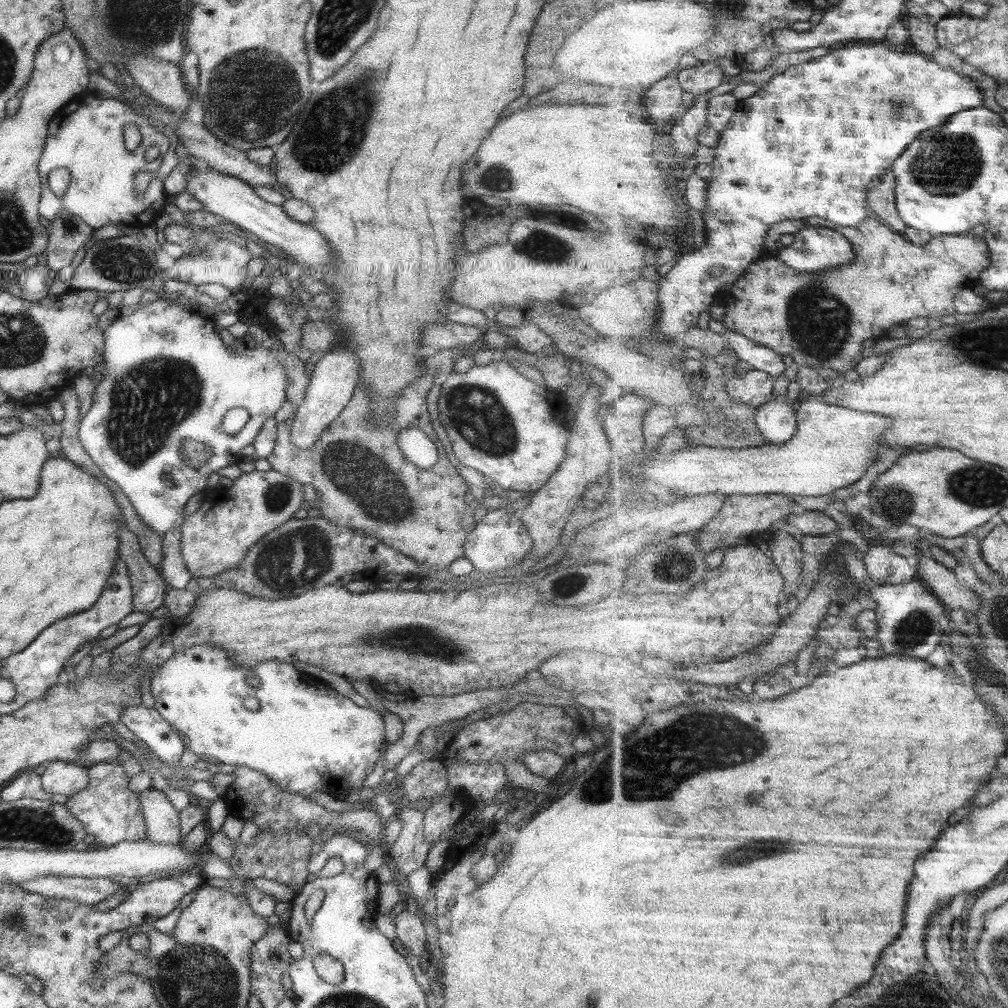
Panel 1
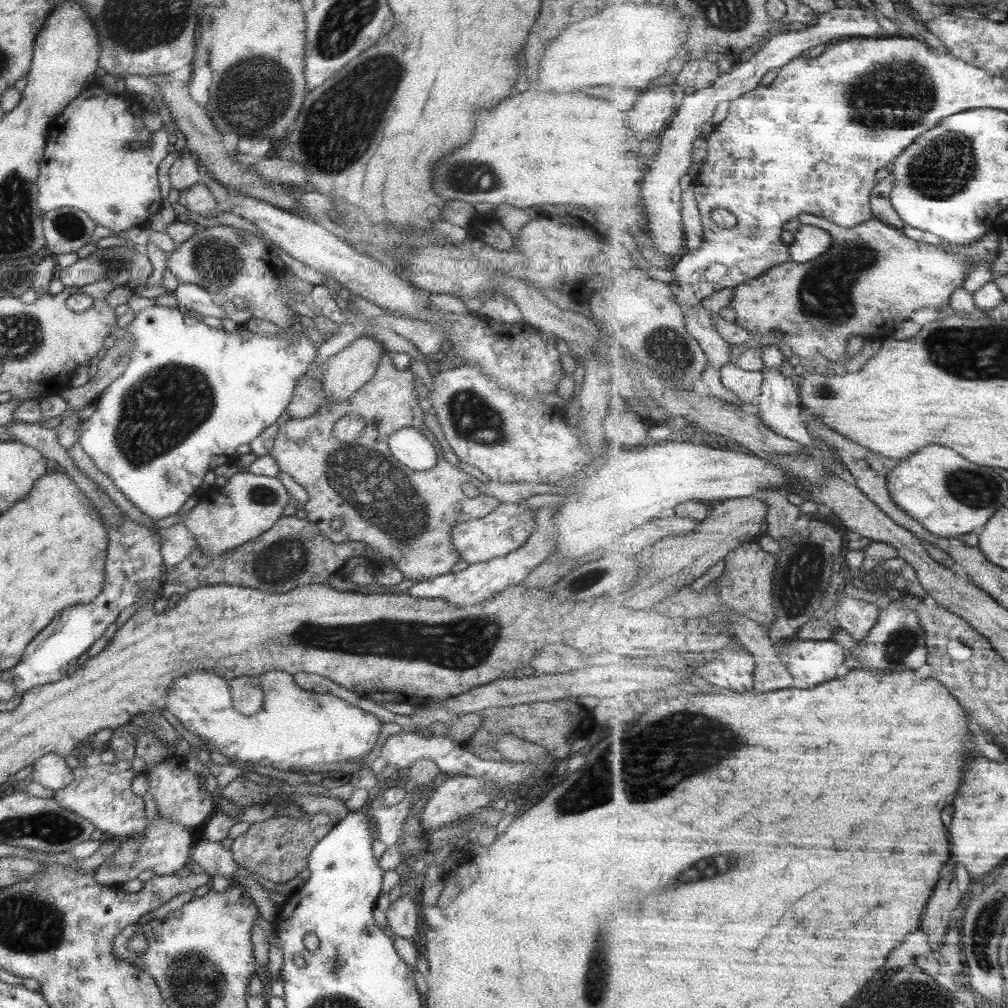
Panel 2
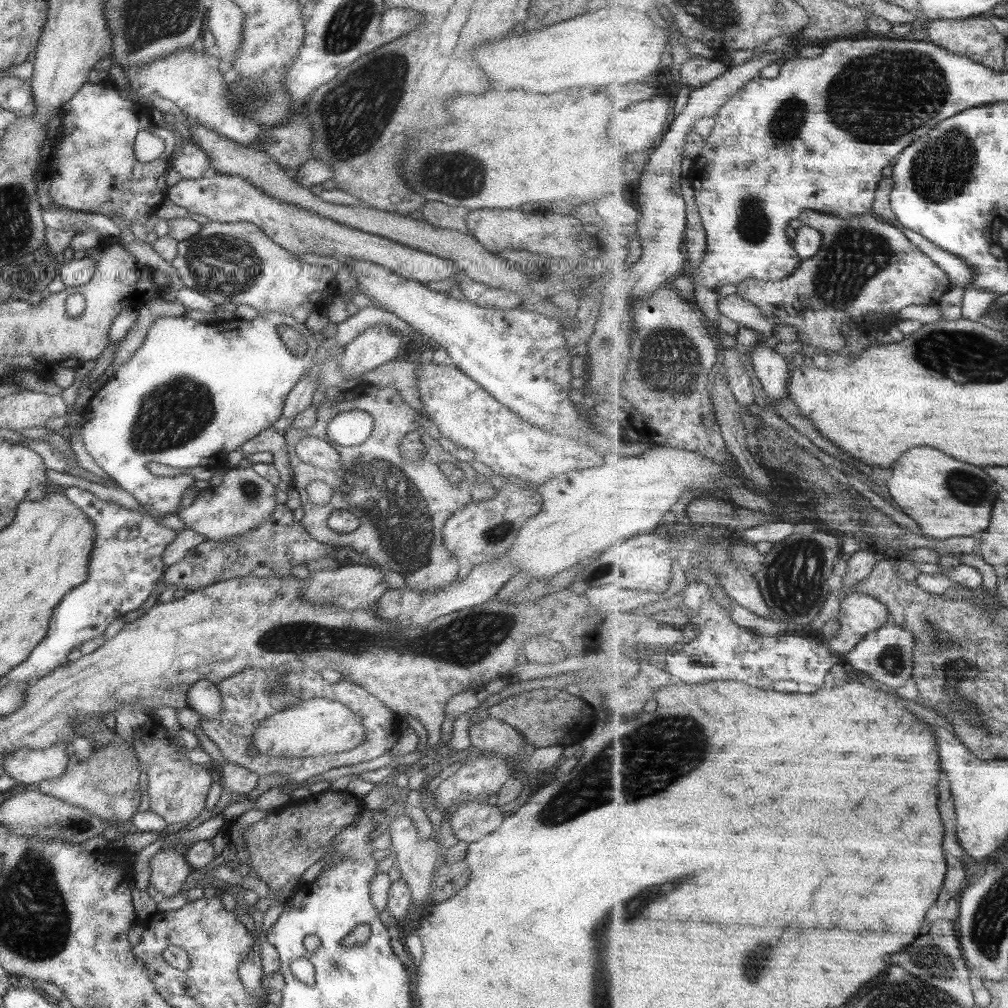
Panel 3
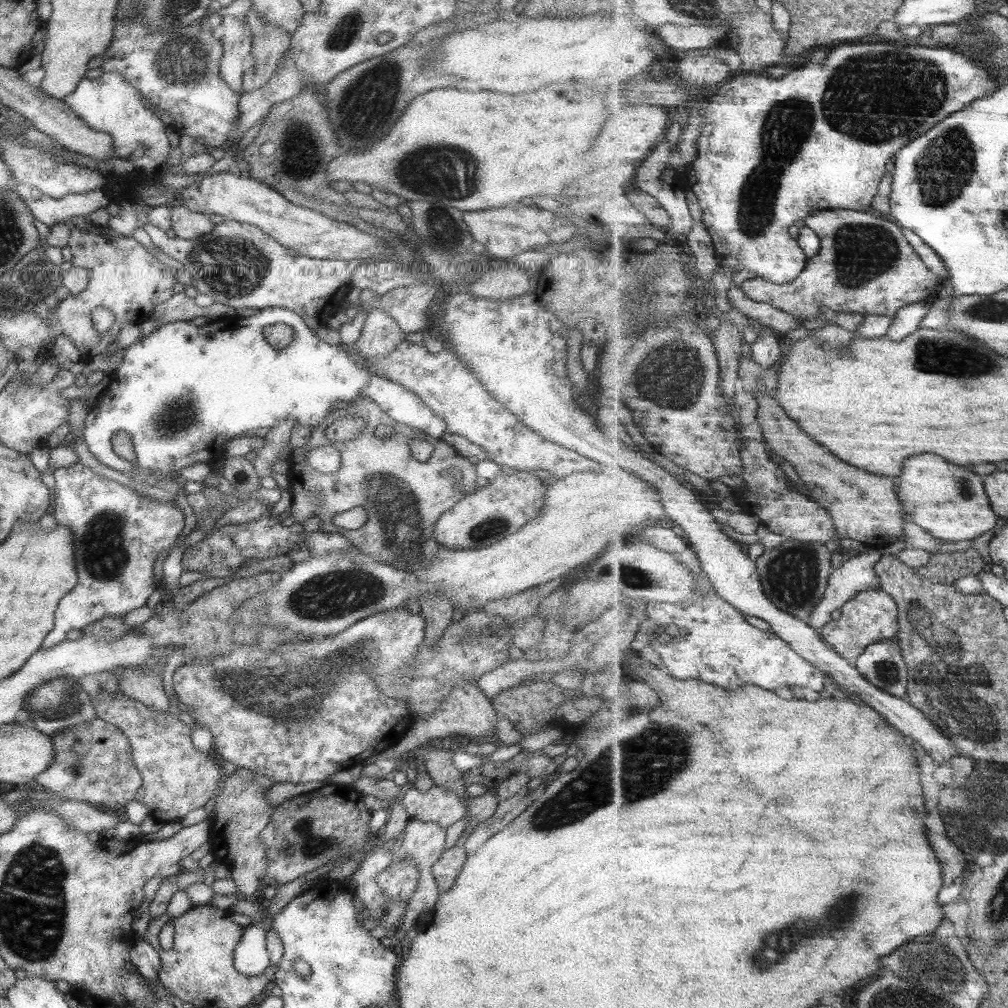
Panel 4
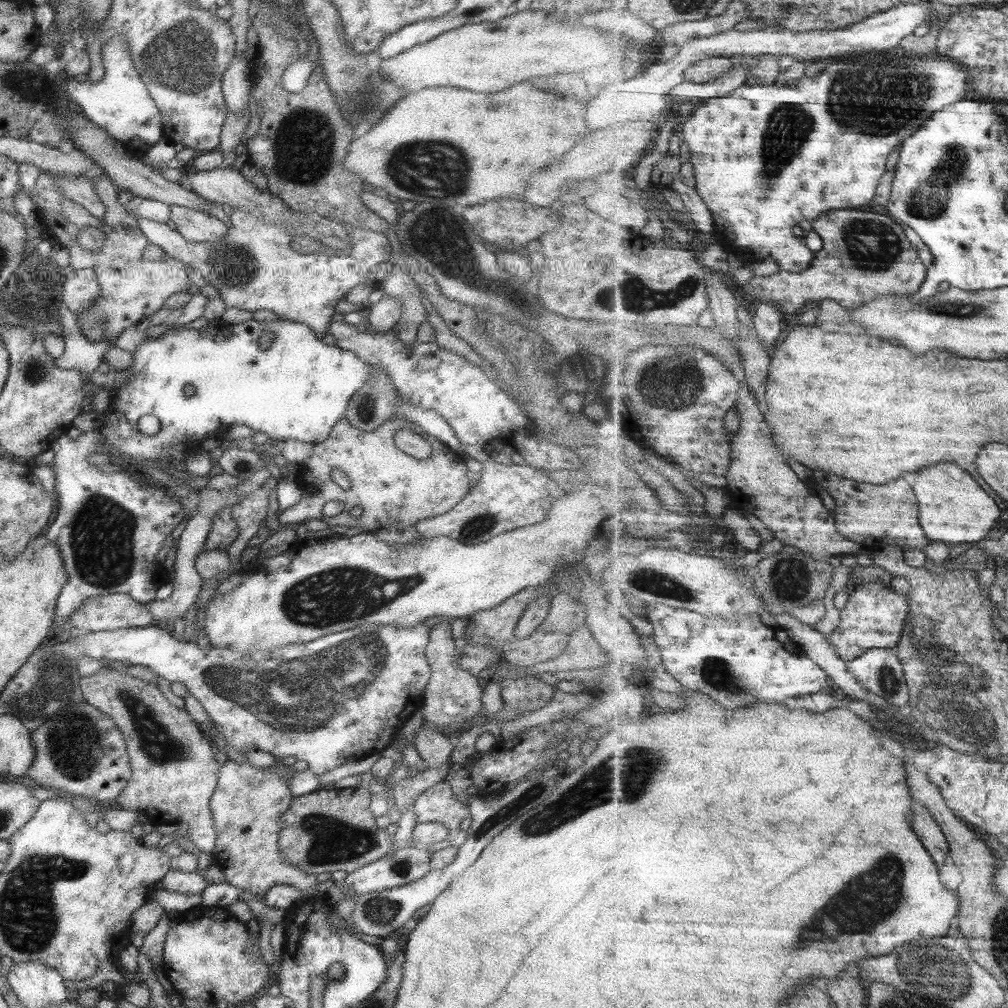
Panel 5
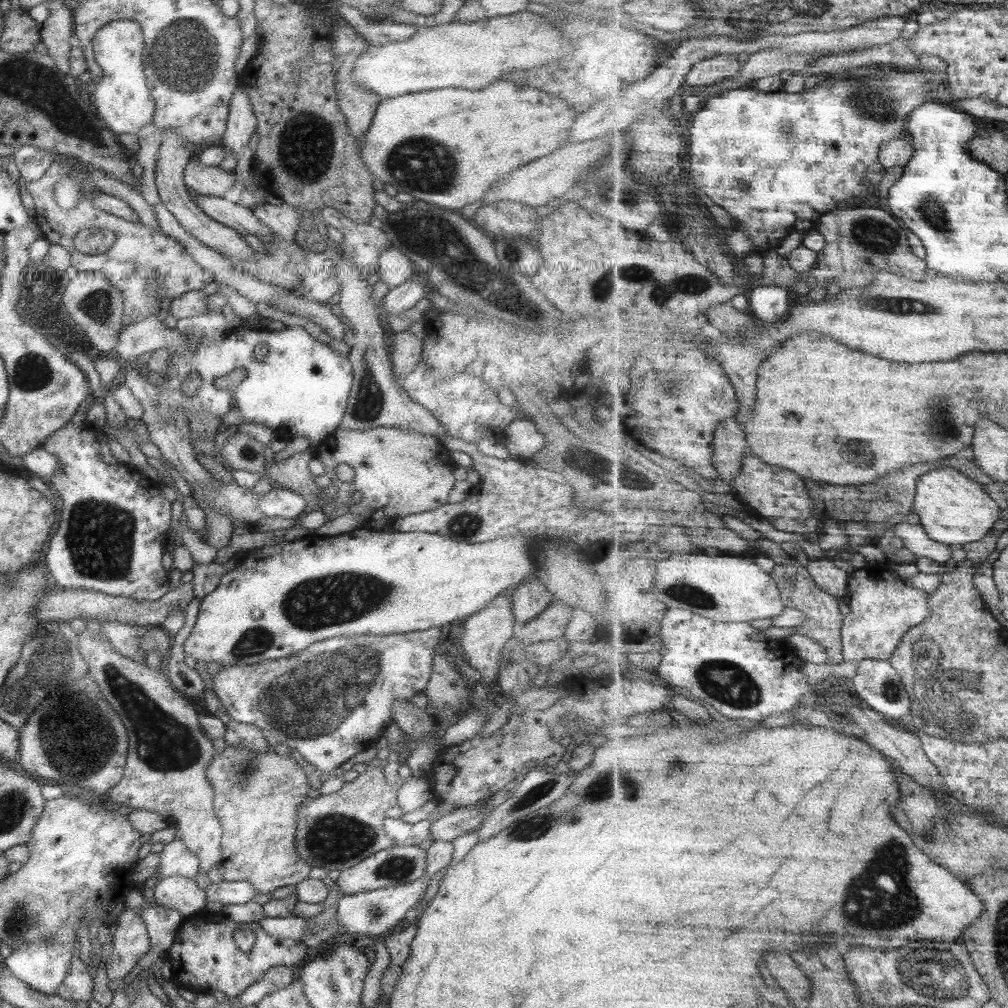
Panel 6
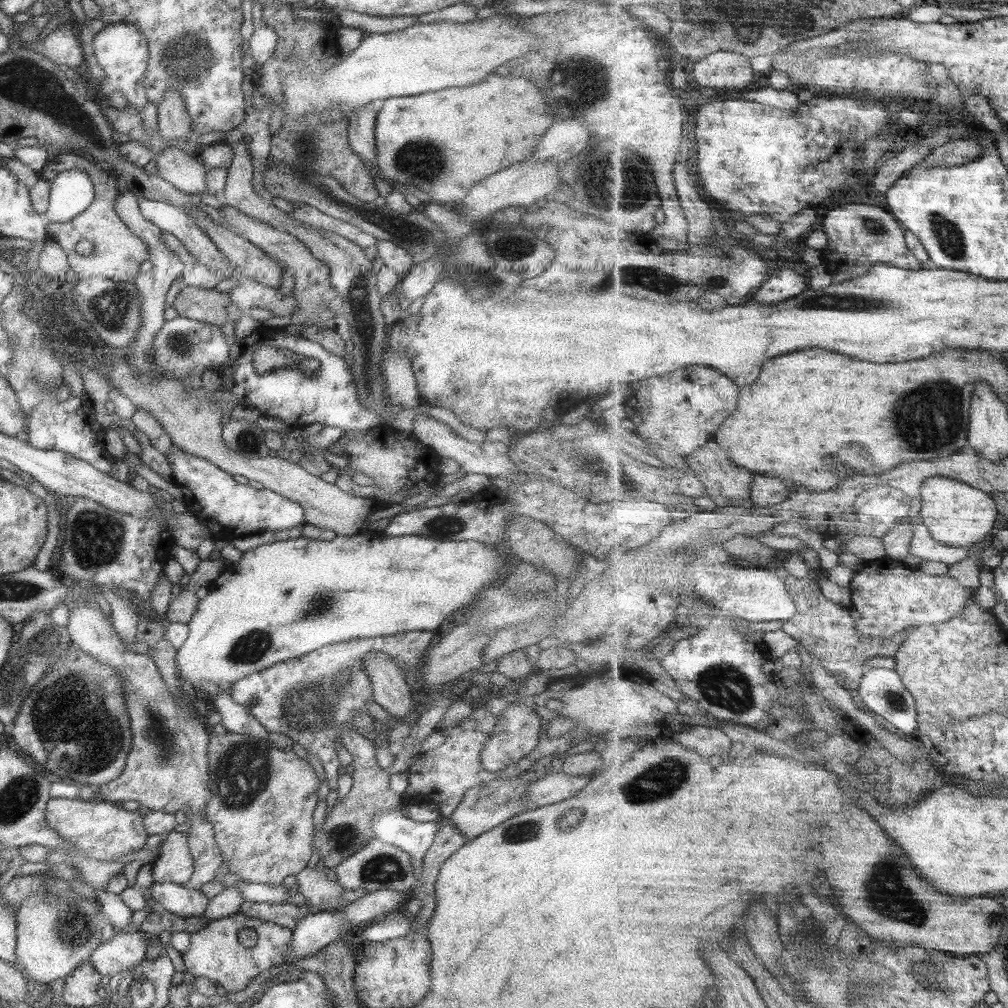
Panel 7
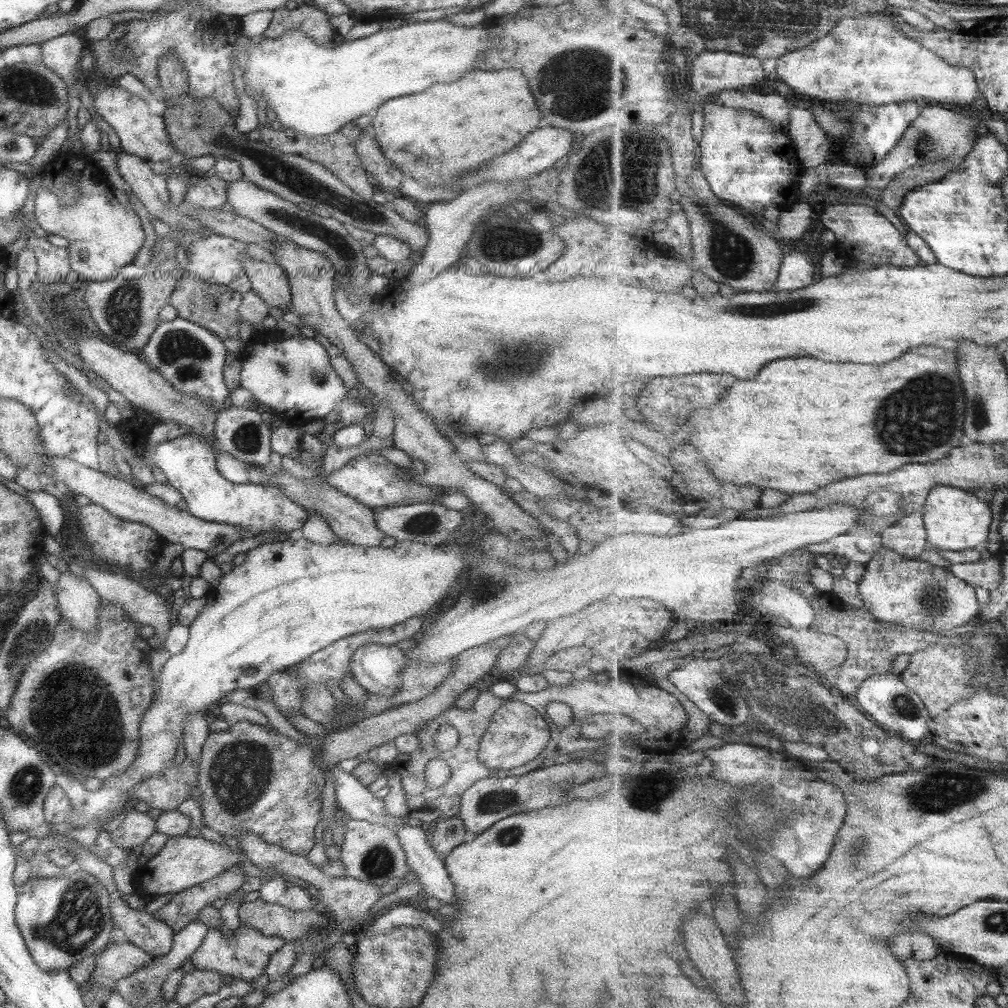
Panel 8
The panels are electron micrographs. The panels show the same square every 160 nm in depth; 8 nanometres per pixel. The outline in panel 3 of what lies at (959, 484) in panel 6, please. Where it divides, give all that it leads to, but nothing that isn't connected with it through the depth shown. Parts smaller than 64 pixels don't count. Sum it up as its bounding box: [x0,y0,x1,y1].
[885,448,1002,540]

